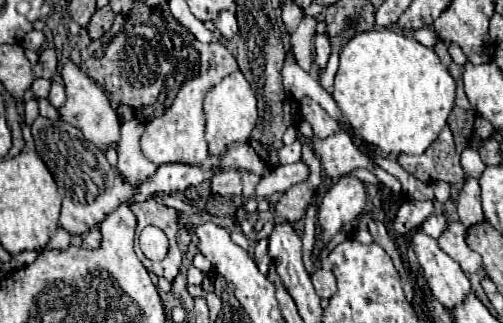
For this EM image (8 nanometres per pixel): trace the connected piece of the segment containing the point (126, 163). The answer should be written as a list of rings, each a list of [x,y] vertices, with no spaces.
[[[137,120],[125,122],[121,126],[121,140],[119,140],[119,164],[117,170],[123,180],[131,186],[141,186],[157,172],[157,164],[147,160],[139,150],[139,136],[143,132],[143,124]]]

